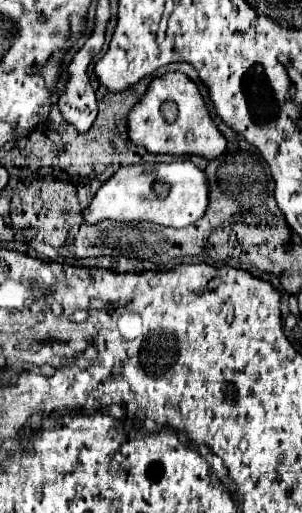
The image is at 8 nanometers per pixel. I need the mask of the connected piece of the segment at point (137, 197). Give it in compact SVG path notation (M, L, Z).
M191 160L157 164L155 168L147 168L145 164L125 166L117 170L97 192L89 208L85 210L85 220L147 220L157 222L161 226L183 228L197 222L209 206L209 180L203 170L199 170Z

